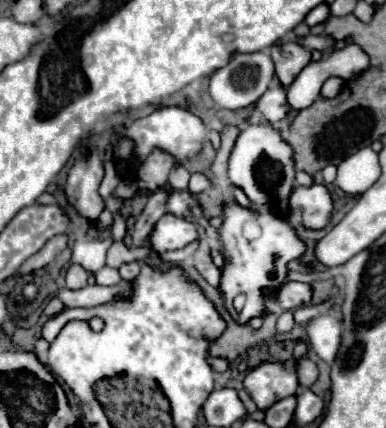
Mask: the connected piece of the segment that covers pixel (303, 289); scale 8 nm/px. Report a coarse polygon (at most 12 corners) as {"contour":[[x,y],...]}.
{"contour":[[286,282],[266,290],[284,310],[296,310],[310,302],[310,286]]}

